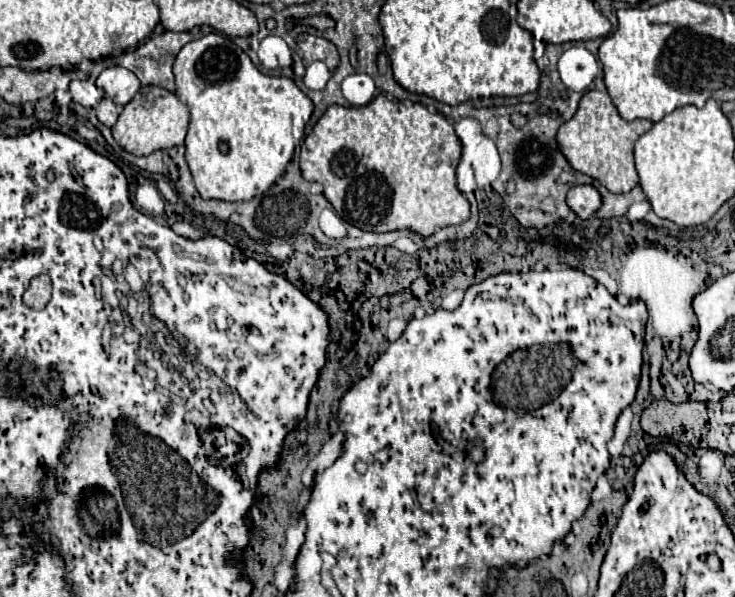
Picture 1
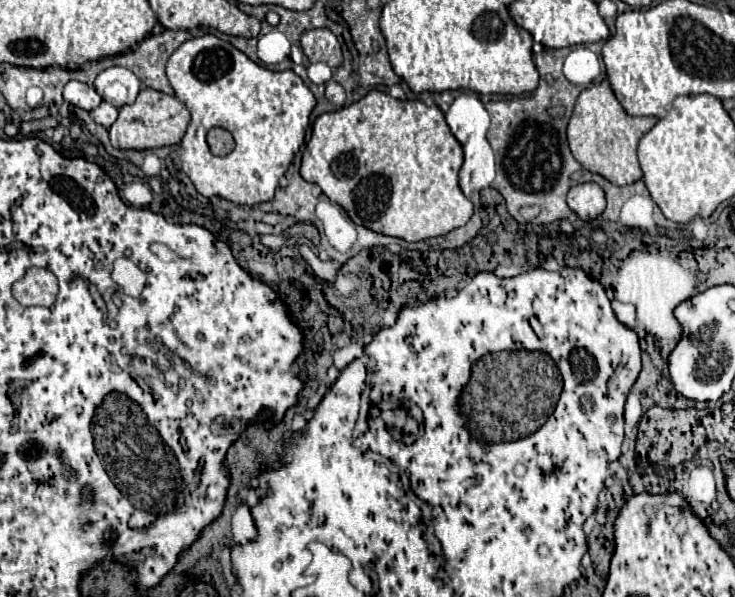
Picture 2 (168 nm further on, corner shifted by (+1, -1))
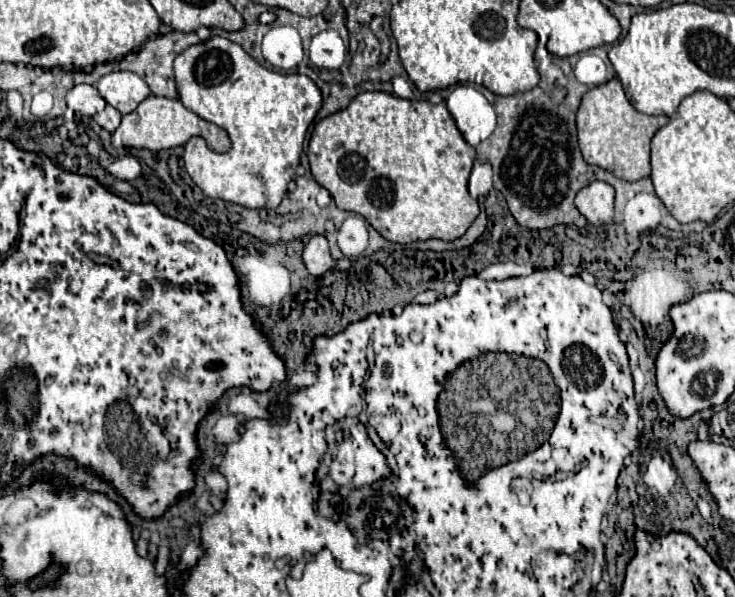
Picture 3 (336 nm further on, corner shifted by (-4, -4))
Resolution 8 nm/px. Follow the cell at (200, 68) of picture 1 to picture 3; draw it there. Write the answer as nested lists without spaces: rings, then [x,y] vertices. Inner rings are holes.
[[[213,36],[211,40],[181,52],[175,58],[175,82],[183,106],[195,112],[199,118],[223,126],[231,138],[231,148],[223,154],[209,150],[203,138],[191,138],[185,144],[183,160],[193,182],[203,190],[205,196],[211,198],[221,198],[245,208],[277,208],[299,166],[305,132],[321,108],[321,90],[317,84],[301,74],[279,74],[267,70],[239,44],[223,36]]]

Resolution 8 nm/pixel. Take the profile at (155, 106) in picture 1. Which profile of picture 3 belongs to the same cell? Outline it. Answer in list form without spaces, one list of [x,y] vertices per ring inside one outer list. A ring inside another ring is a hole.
[[[149,96],[145,102],[141,102],[137,106],[137,110],[123,116],[121,126],[111,136],[111,142],[115,148],[167,150],[167,148],[183,146],[193,136],[201,136],[207,142],[207,146],[215,152],[227,152],[227,148],[231,146],[227,132],[223,132],[219,126],[199,118],[197,114],[187,110],[179,100]]]

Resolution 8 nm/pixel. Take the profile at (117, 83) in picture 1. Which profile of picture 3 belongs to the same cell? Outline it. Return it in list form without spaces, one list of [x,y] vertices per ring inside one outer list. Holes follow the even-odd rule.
[[[111,72],[105,74],[99,84],[99,94],[107,104],[117,108],[123,116],[133,112],[149,94],[147,82],[133,72]]]

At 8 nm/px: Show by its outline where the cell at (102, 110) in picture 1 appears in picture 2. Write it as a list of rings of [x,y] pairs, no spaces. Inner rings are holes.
[[[102,101],[102,103],[98,105],[98,109],[92,109],[92,111],[90,111],[90,115],[92,115],[92,119],[94,119],[98,125],[110,129],[110,125],[112,125],[112,123],[116,121],[116,117],[118,117],[118,109],[116,109],[114,105]]]

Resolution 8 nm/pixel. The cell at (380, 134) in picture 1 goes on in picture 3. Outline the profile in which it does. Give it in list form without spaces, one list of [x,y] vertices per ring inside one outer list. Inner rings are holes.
[[[361,92],[357,94],[347,108],[319,120],[313,128],[313,134],[311,134],[311,140],[309,140],[309,164],[311,164],[311,174],[313,178],[331,192],[335,204],[339,210],[349,210],[349,212],[357,212],[361,214],[383,238],[391,240],[391,242],[401,242],[401,244],[407,244],[407,242],[415,242],[415,240],[429,240],[429,238],[439,238],[439,240],[455,240],[455,238],[461,238],[469,226],[473,224],[473,220],[477,218],[479,214],[479,204],[477,200],[473,200],[469,196],[469,190],[467,190],[467,180],[469,180],[469,174],[471,174],[471,168],[473,168],[473,162],[475,162],[475,148],[469,146],[461,132],[457,130],[455,126],[455,120],[451,118],[449,110],[447,110],[447,104],[445,102],[439,102],[438,104],[431,104],[426,99],[422,100],[406,100],[403,98],[397,98],[393,94],[387,94],[387,92]]]

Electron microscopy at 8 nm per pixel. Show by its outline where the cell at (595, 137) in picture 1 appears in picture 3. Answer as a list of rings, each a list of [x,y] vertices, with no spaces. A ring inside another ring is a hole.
[[[617,78],[591,88],[577,112],[579,148],[587,164],[611,170],[615,176],[627,182],[641,180],[651,174],[649,166],[649,144],[653,134],[669,122],[667,116],[647,116],[637,112],[625,96],[625,90]]]

